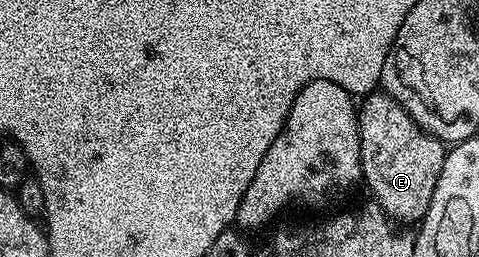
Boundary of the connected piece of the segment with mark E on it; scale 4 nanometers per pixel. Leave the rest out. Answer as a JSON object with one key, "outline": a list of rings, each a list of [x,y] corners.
{"outline":[[[384,92],[367,94],[360,99],[357,127],[361,177],[373,193],[370,194],[372,201],[388,218],[398,223],[420,223],[431,206],[431,196],[435,196],[435,184],[439,184],[439,172],[447,153],[446,143],[429,134],[391,95]]]}

